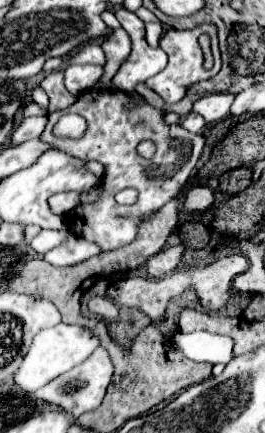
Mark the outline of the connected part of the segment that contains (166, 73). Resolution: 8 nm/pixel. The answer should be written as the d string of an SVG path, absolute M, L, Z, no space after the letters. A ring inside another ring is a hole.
M203 24L199 28L193 28L193 30L167 30L161 38L159 38L159 48L167 52L169 56L169 64L153 78L149 78L147 82L159 82L159 96L163 98L163 102L167 106L175 104L175 96L179 96L179 92L185 92L185 88L189 84L195 84L195 82L201 82L201 80L209 80L213 78L219 68L221 68L221 54L219 54L219 46L217 46L217 28L213 24ZM213 32L213 36L209 36L211 40L215 40L215 50L213 50L213 58L215 58L215 64L211 70L203 70L203 54L201 54L201 48L197 44L197 38L201 34L209 34Z

